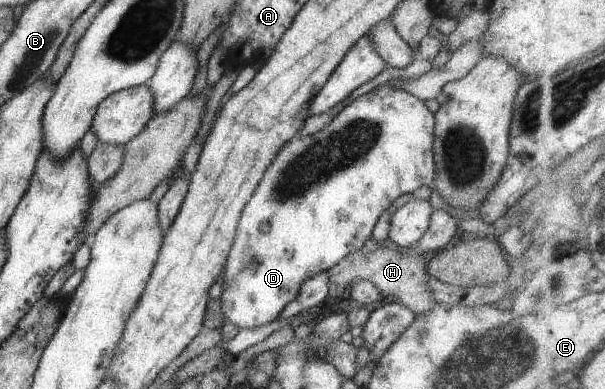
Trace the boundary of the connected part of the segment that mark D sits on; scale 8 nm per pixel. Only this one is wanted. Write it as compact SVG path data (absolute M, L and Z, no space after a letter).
M391 79L343 107L333 117L333 120L330 120L329 124L325 125L325 128L304 137L295 136L282 147L269 165L269 168L265 171L261 182L257 185L253 196L245 205L245 208L243 208L243 212L238 220L235 240L229 251L229 256L221 276L225 286L220 297L222 300L224 324L233 323L235 327L239 327L241 330L254 329L273 321L275 317L279 316L284 306L298 295L303 281L311 278L314 274L326 271L348 254L359 251L363 244L365 244L365 241L372 236L372 230L377 219L392 205L394 200L404 195L411 195L414 190L421 188L421 186L432 186L436 175L433 148L435 125L436 118L425 105L425 101L395 87L394 80Z

